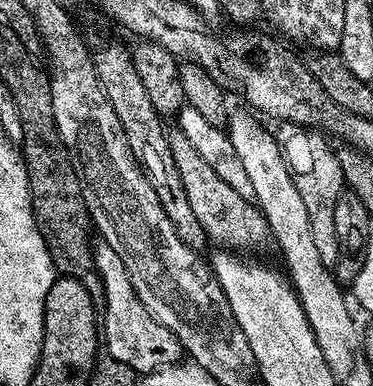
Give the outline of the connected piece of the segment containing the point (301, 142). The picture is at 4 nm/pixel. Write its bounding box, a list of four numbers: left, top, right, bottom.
[274,122,345,268]

